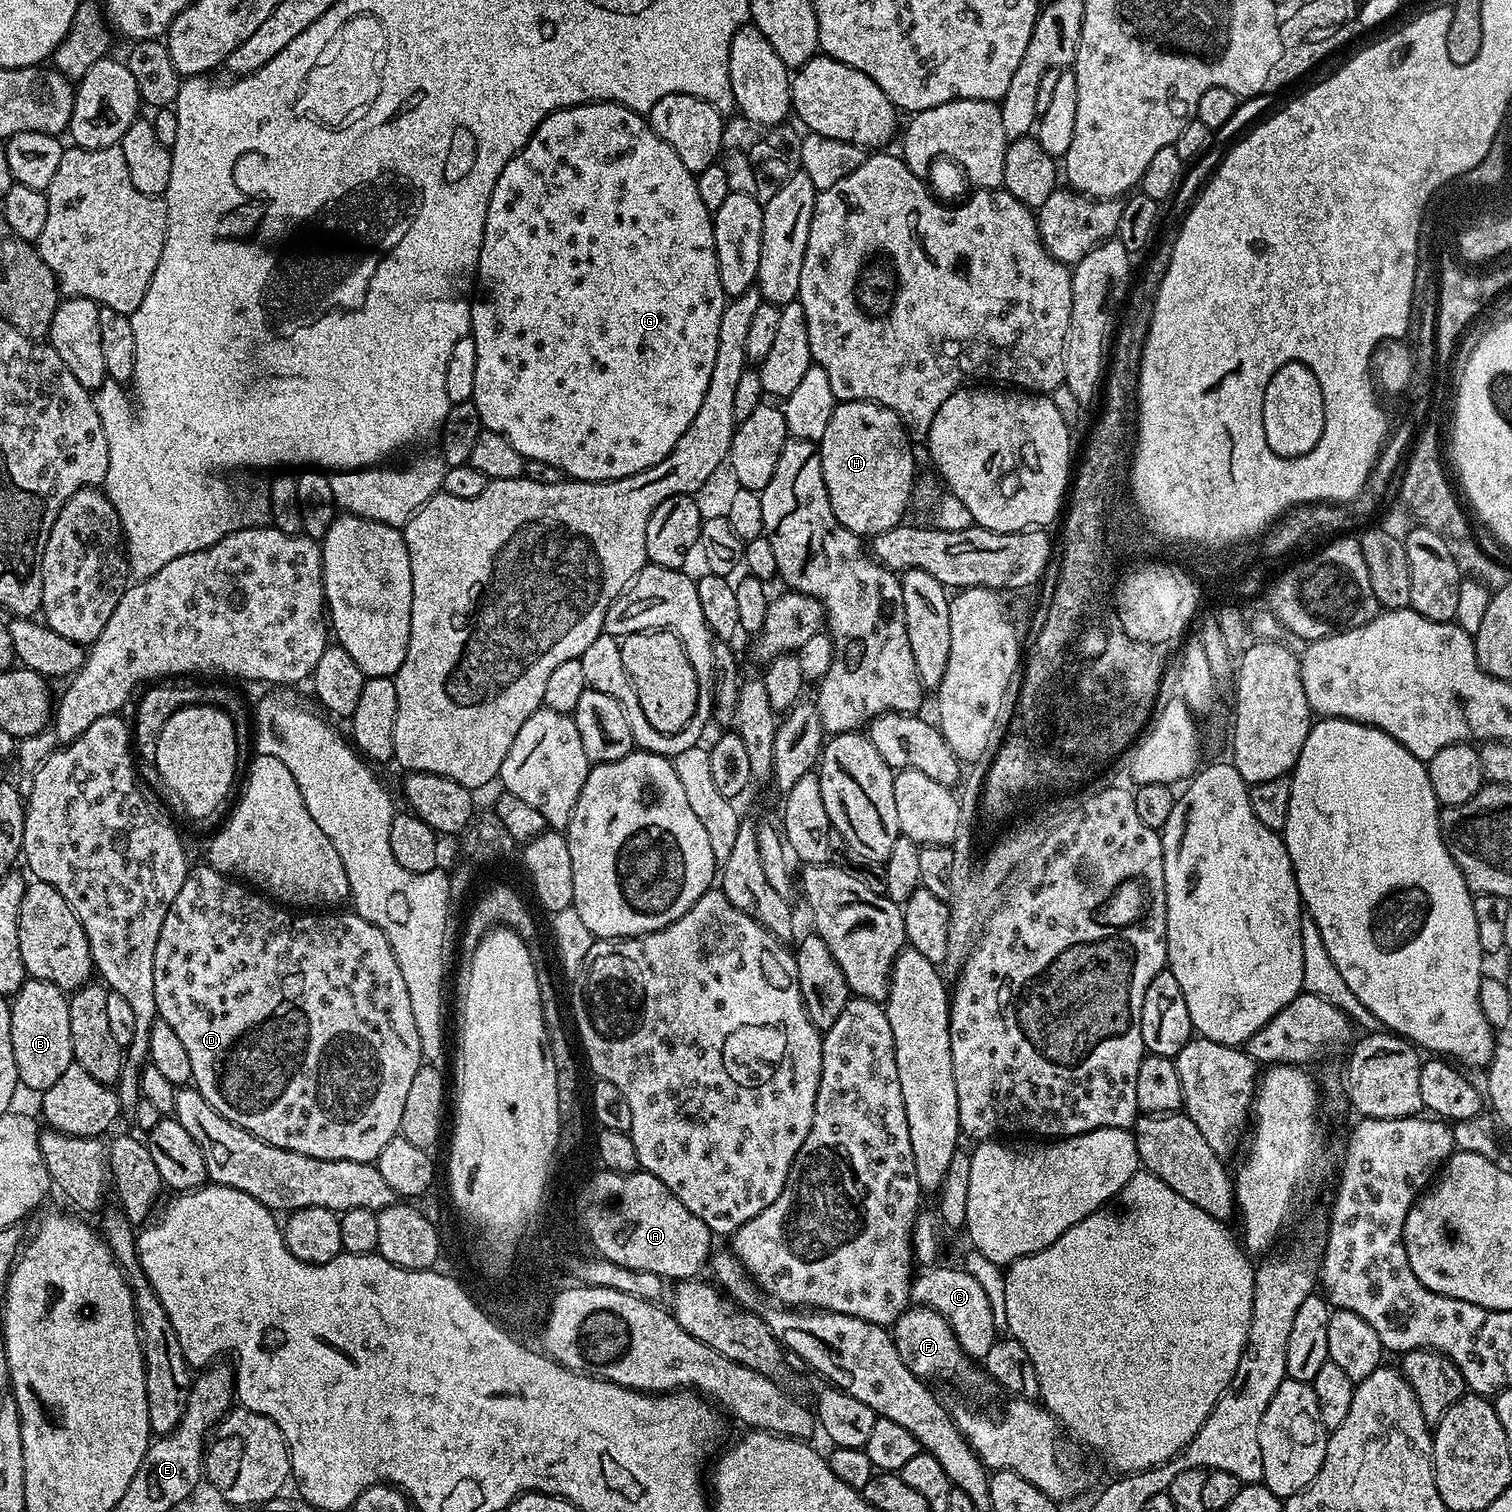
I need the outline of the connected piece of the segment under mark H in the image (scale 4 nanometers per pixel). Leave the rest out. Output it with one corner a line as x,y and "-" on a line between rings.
846,400
837,403
835,410
830,414
830,423
826,425
826,434
822,434
818,447
822,462
822,478
826,482
826,494
830,498
830,510
834,510
834,518
838,518
838,522
842,522
842,526
846,526
846,530
850,530
861,538
871,538
891,528
897,528
902,523
905,519
904,511
908,508
908,499
912,496
912,483
916,480
916,456
912,453
913,441
910,439
904,423
898,418
898,414
894,414
894,410
881,404
874,404
870,400

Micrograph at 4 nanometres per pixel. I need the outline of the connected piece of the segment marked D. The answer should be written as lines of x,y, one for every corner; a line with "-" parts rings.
207,866
193,867
186,882
182,882
182,890
178,890
178,898
174,898
170,910
166,910
166,922
162,922
162,934
158,934
158,946
154,946
154,1002
157,1017
176,1031
186,1054
190,1054
191,1083
222,1118
230,1118
230,1122
282,1150
306,1154
310,1158
370,1164
382,1154
382,1146
399,1133
406,1093
414,1074
422,1067
420,1039
410,1007
410,994
386,934
356,911
340,911
344,910
316,910
292,917
291,911
249,890
233,877
223,876

